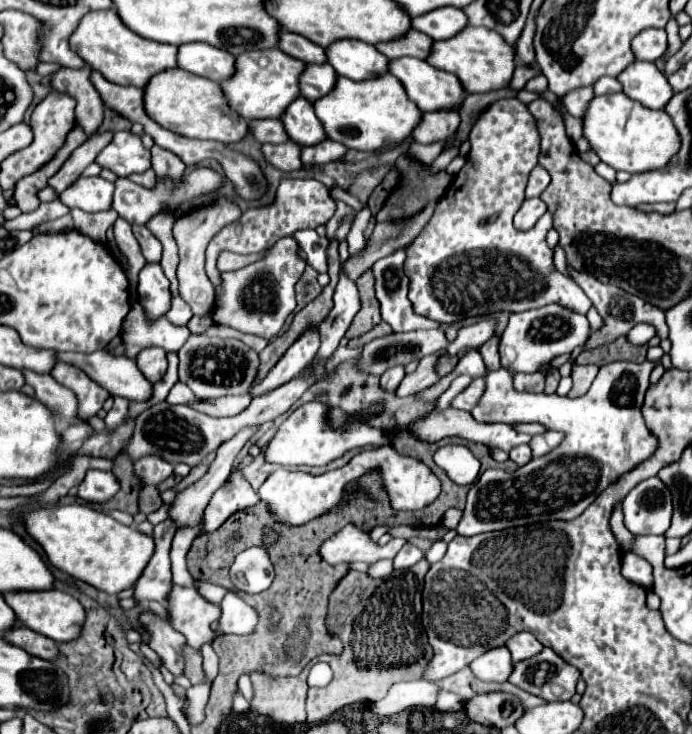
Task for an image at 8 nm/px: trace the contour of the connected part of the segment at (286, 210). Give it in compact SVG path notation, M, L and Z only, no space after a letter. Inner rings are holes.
M305 178L305 180L281 180L275 192L275 200L269 206L261 208L249 208L241 214L239 220L227 224L219 236L215 236L209 246L207 246L207 276L213 280L215 286L215 300L221 294L221 272L215 266L217 254L221 250L229 250L235 254L253 254L271 248L277 240L285 236L293 236L297 230L303 228L317 228L321 224L327 224L329 218L335 214L337 204L331 198L329 190L315 178Z

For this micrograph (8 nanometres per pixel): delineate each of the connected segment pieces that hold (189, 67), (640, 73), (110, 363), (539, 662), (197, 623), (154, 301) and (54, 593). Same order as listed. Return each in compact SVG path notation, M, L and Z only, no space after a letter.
M203 42L181 44L177 60L179 68L215 82L223 82L235 74L235 58L225 50Z
M635 60L635 64L627 66L617 80L631 100L637 100L651 110L663 110L673 98L673 88L653 62Z
M97 350L91 354L59 352L59 360L79 366L111 396L121 396L131 402L149 402L153 396L153 384L139 372L131 358Z
M543 648L543 652L515 662L509 682L547 702L559 702L571 700L579 678L579 670L567 664L551 648Z
M173 584L171 596L171 626L187 636L191 648L199 650L211 638L211 624L219 620L219 604L205 600L195 588Z
M145 264L139 274L139 302L151 322L163 318L171 310L169 280L165 278L159 264Z
M49 590L49 592L15 592L15 596L7 596L7 604L11 604L11 608L15 608L15 612L19 612L19 620L23 620L23 626L53 638L55 642L71 642L77 640L83 632L83 624L85 624L85 608L81 606L81 602L61 590Z

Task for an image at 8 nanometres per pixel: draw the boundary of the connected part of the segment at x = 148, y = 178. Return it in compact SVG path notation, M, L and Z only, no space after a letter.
M149 168L143 174L131 174L129 180L133 180L135 184L141 184L145 188L155 188L155 184L157 184L157 176L155 176L155 170L153 168Z

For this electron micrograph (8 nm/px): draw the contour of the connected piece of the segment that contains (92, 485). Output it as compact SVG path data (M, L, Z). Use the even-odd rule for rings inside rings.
M91 470L79 486L79 498L85 502L103 504L119 492L119 480L113 472Z

